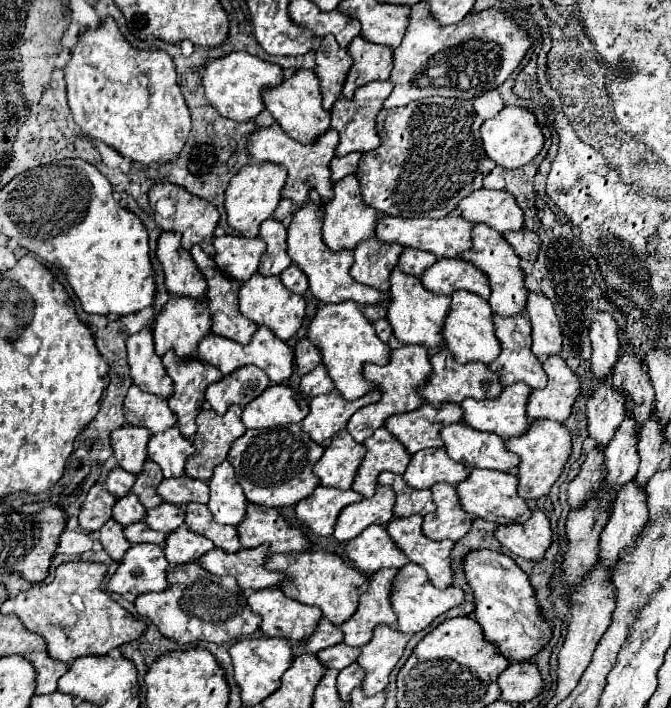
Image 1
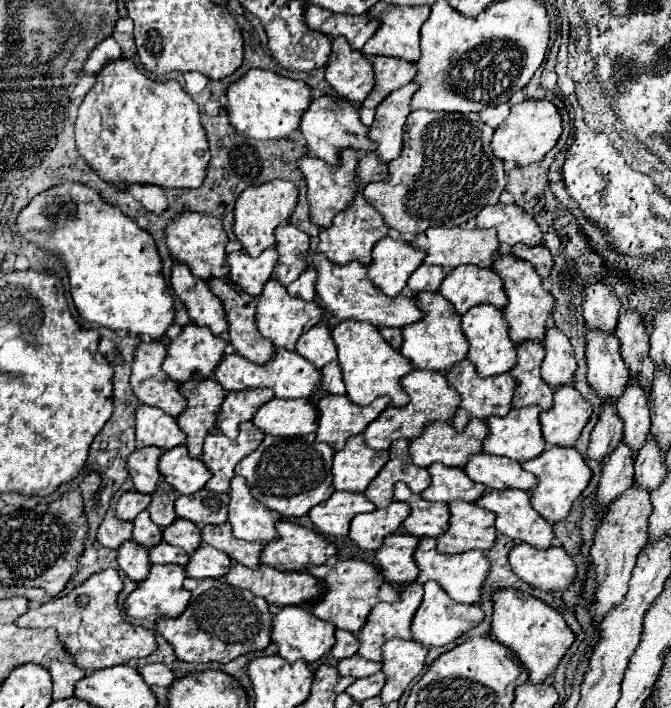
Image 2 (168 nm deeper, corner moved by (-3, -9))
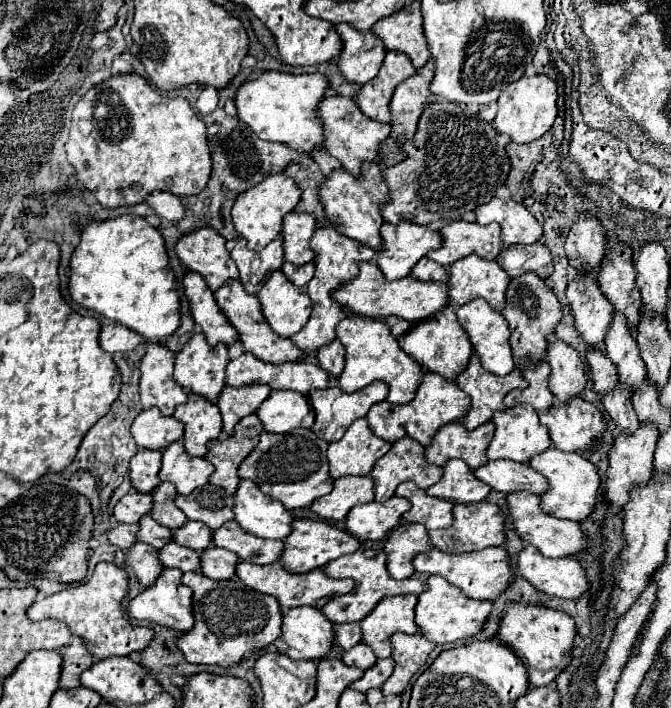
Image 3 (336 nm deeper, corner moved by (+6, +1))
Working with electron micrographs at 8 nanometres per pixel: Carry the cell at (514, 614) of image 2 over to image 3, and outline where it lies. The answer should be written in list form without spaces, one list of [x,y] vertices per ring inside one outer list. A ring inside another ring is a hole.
[[[515,602],[507,604],[497,634],[497,638],[503,644],[507,644],[515,652],[515,656],[523,660],[533,688],[553,684],[555,678],[569,666],[571,650],[575,646],[573,642],[575,636],[577,636],[577,626],[569,614],[549,610],[543,606],[521,606]]]

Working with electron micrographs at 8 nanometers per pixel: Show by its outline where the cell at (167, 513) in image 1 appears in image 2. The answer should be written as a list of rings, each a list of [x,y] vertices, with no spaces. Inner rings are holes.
[[[178,518],[176,524],[170,524],[170,528],[164,528],[162,530],[162,538],[168,544],[174,544],[174,546],[184,548],[188,554],[194,552],[202,544],[200,526],[188,522],[188,520],[182,520],[182,518]]]

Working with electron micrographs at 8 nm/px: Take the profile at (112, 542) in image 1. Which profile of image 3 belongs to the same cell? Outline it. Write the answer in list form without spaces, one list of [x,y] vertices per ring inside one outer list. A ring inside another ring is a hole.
[[[143,542],[131,546],[125,556],[127,556],[127,566],[137,574],[143,588],[151,586],[151,582],[155,582],[155,578],[159,578],[159,574],[163,572],[163,564],[157,558],[157,550],[153,554],[153,548]]]

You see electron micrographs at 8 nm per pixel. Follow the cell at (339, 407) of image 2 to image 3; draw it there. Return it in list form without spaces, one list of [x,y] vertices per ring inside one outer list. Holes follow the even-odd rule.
[[[373,382],[369,386],[365,386],[363,390],[359,392],[353,392],[353,394],[347,394],[347,392],[341,392],[341,388],[325,388],[325,390],[313,390],[309,394],[309,400],[315,408],[315,424],[313,424],[313,432],[317,434],[317,438],[323,438],[325,442],[337,442],[339,438],[343,438],[343,434],[347,432],[347,428],[357,420],[357,418],[363,418],[369,408],[377,402],[383,402],[389,394],[389,388],[385,382]]]

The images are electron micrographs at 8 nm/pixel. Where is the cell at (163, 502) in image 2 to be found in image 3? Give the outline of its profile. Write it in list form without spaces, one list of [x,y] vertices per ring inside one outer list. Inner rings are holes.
[[[163,482],[153,492],[155,508],[151,512],[151,518],[155,518],[157,522],[161,522],[171,530],[177,530],[179,526],[183,526],[183,522],[187,522],[187,516],[175,506],[175,498],[177,498],[177,490],[171,482]]]

